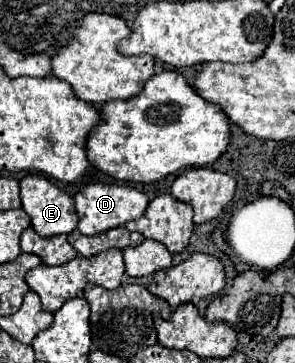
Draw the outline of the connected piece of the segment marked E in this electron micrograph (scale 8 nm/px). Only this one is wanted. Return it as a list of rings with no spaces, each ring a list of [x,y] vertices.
[[[27,174],[21,180],[21,202],[39,236],[69,234],[77,228],[73,198],[39,174]]]

